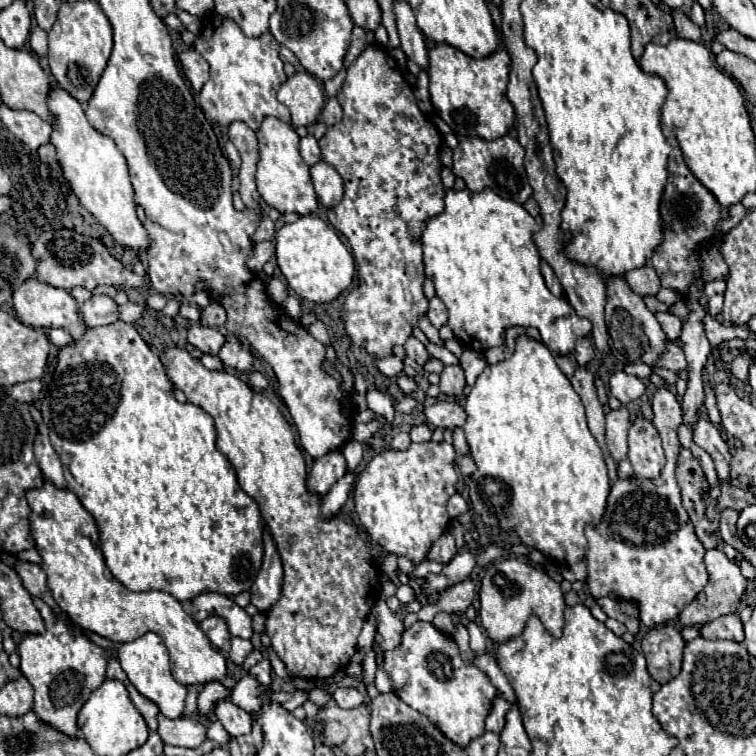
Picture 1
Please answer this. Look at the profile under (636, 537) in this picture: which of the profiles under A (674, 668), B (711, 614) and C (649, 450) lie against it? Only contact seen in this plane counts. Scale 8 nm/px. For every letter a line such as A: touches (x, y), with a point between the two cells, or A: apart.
A: touches (660, 625)
B: touches (701, 590)
C: touches (663, 451)

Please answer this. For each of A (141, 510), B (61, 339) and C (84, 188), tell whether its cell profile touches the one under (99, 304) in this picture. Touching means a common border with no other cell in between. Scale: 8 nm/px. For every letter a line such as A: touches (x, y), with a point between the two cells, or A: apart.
A: touches (103, 325)
B: apart
C: apart

